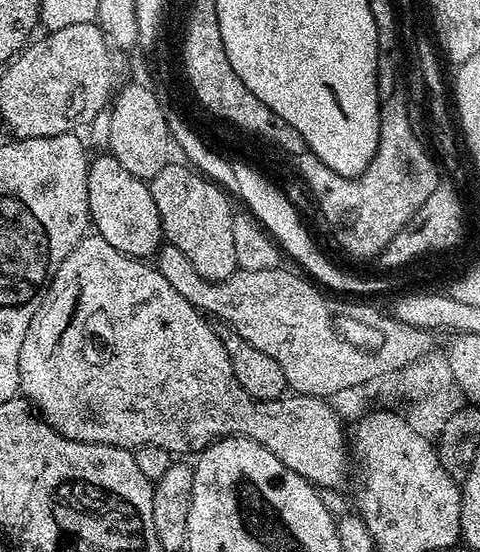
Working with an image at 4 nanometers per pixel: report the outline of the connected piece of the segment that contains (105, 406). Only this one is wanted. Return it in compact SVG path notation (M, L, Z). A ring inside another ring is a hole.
M86 235L67 259L63 259L61 266L63 273L67 273L67 281L77 281L81 291L77 317L67 317L75 319L75 333L67 335L73 337L73 343L63 341L63 349L53 353L49 361L39 363L39 367L35 367L35 359L27 355L27 347L19 347L20 392L56 433L72 441L114 445L130 451L141 445L163 447L174 455L188 449L200 451L223 437L249 437L267 447L267 451L291 471L322 490L344 483L345 468L351 465L347 433L341 430L343 421L333 412L328 400L285 395L275 401L257 401L247 395L245 388L235 379L218 330L213 330L198 309L187 303L187 299L183 299L183 295L179 295L179 291L175 291L175 287L171 287L152 264L120 253L100 235ZM93 321L97 321L95 325L107 325L109 333L105 345L103 339L95 339L95 345L93 341L89 341L91 345L85 345L89 337L87 333L83 335L83 331L93 327Z

